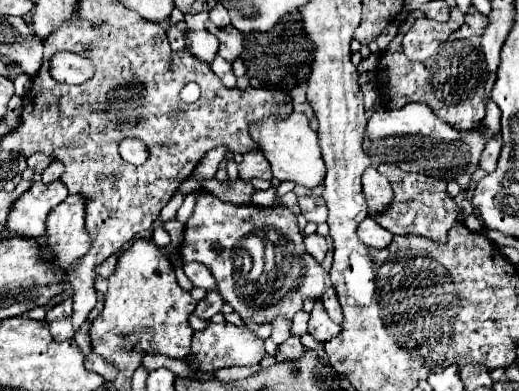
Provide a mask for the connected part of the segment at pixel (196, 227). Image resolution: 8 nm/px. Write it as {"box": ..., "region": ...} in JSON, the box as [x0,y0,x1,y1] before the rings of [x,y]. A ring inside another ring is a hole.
{"box":[180,193,326,325],"region":[[[200,193],[196,209],[184,227],[180,255],[184,263],[198,259],[208,265],[216,277],[216,289],[222,299],[230,303],[242,319],[258,325],[272,323],[276,317],[292,319],[306,299],[320,297],[324,293],[326,271],[306,251],[296,215],[280,205],[234,207],[232,203],[222,203],[210,193]],[[250,233],[264,237],[266,243],[266,267],[256,273],[252,269],[244,269],[244,251],[240,249],[240,241]]]}

